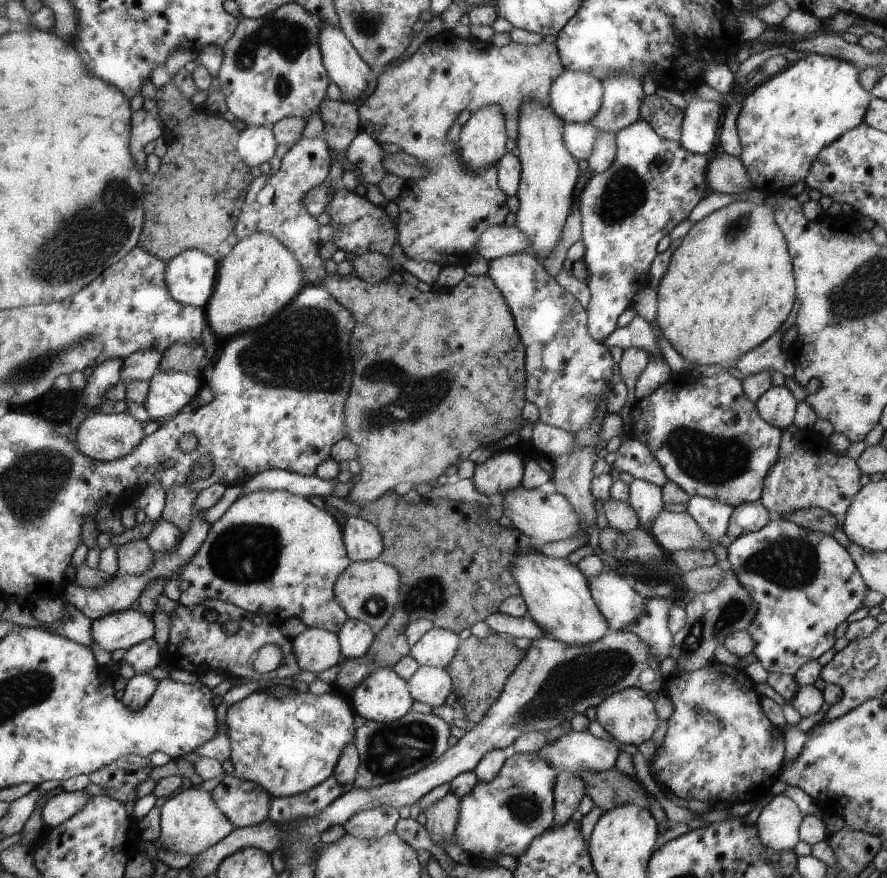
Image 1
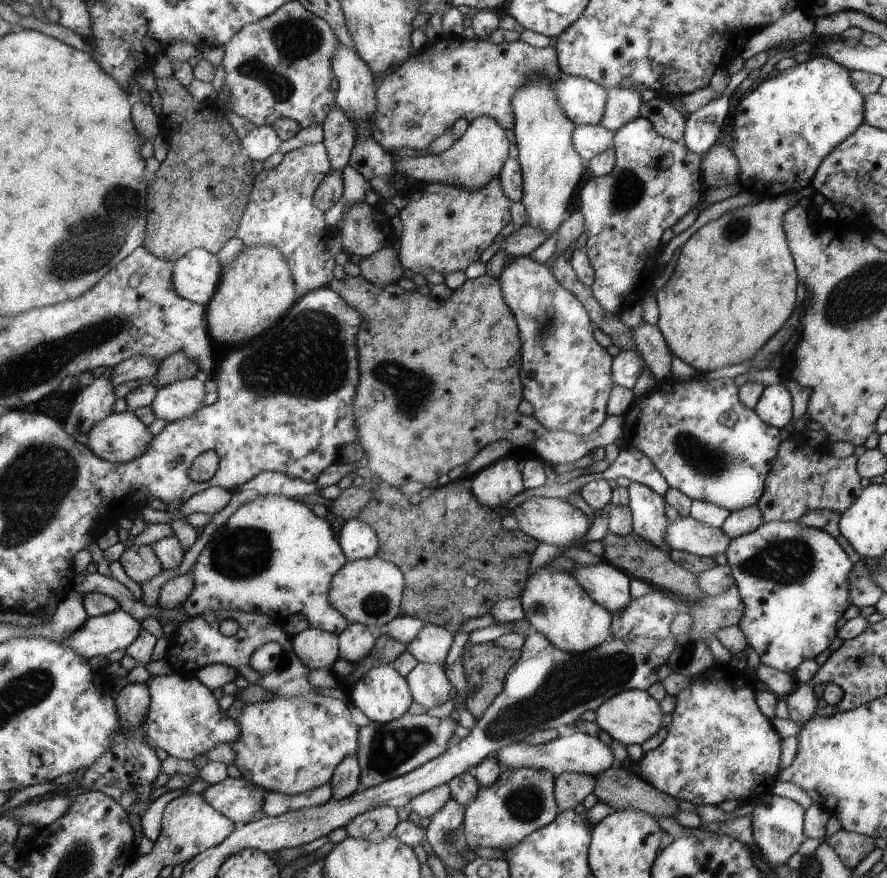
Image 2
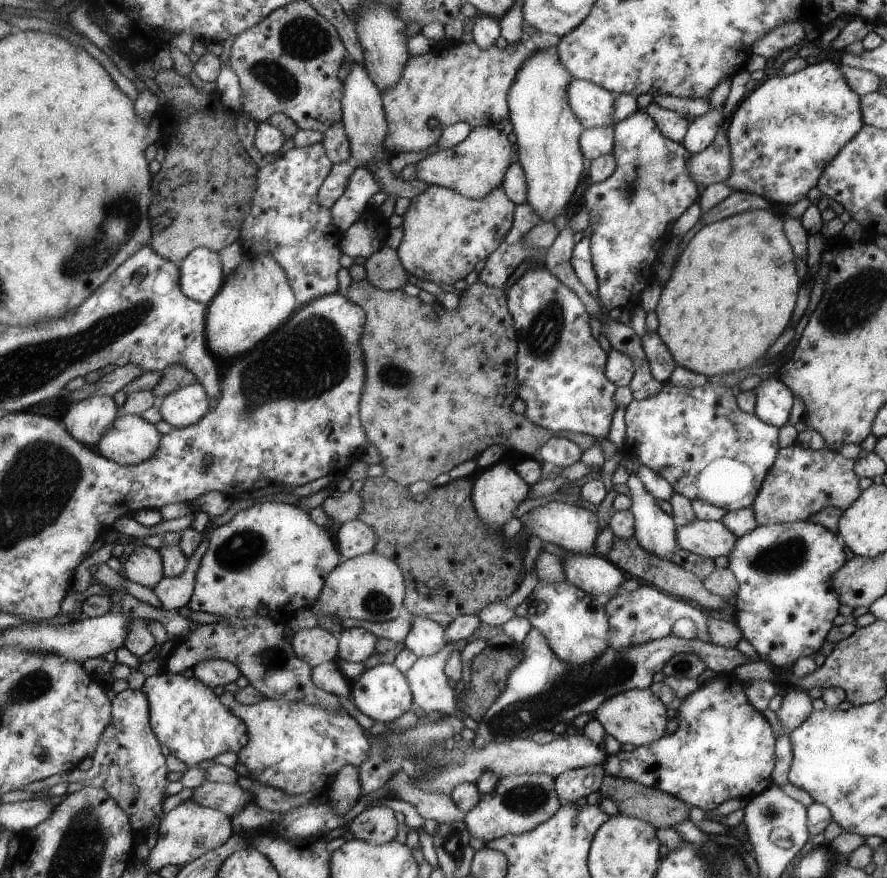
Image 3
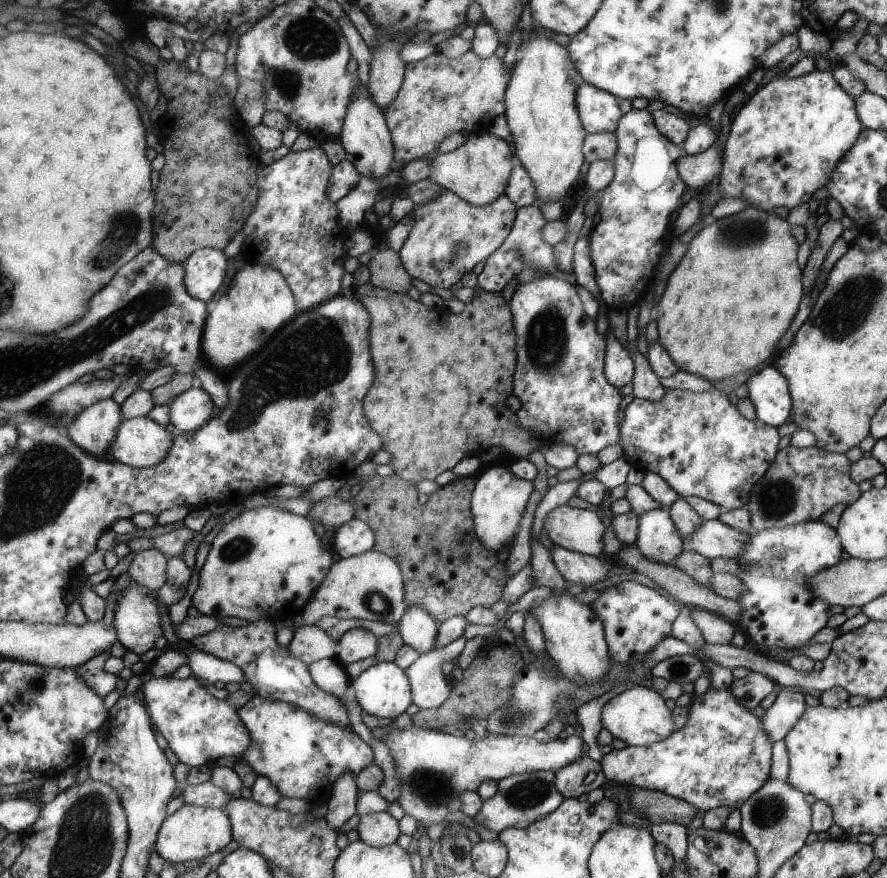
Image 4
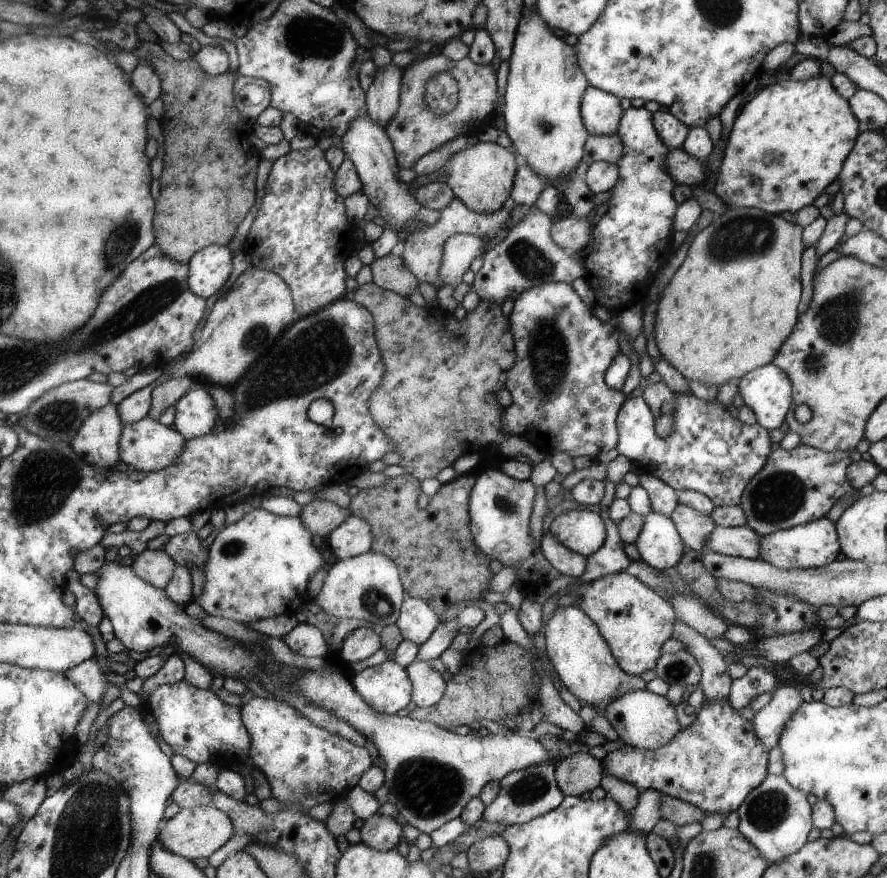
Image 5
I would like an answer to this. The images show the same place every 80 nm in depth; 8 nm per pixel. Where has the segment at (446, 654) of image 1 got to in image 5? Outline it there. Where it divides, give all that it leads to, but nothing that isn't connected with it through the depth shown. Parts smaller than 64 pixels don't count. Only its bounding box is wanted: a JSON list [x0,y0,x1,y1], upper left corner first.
[395,597,439,646]

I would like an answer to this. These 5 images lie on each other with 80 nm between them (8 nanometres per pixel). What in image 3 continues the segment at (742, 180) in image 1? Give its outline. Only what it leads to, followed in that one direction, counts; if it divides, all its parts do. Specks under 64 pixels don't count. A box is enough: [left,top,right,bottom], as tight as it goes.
[685,125,731,186]

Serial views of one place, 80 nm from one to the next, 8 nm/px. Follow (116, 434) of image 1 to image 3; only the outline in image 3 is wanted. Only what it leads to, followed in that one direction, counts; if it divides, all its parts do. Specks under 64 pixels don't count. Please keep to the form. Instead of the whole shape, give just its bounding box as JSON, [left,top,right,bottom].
[97,414,163,464]

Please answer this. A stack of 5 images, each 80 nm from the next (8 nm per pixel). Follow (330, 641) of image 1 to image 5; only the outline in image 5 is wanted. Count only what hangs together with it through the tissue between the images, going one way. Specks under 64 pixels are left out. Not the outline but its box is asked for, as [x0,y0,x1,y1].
[284,623,329,658]

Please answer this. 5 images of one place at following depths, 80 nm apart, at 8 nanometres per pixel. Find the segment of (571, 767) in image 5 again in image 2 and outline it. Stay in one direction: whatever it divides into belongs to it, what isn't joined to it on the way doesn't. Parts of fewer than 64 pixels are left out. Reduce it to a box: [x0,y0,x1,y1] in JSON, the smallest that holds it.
[554,772,593,810]

